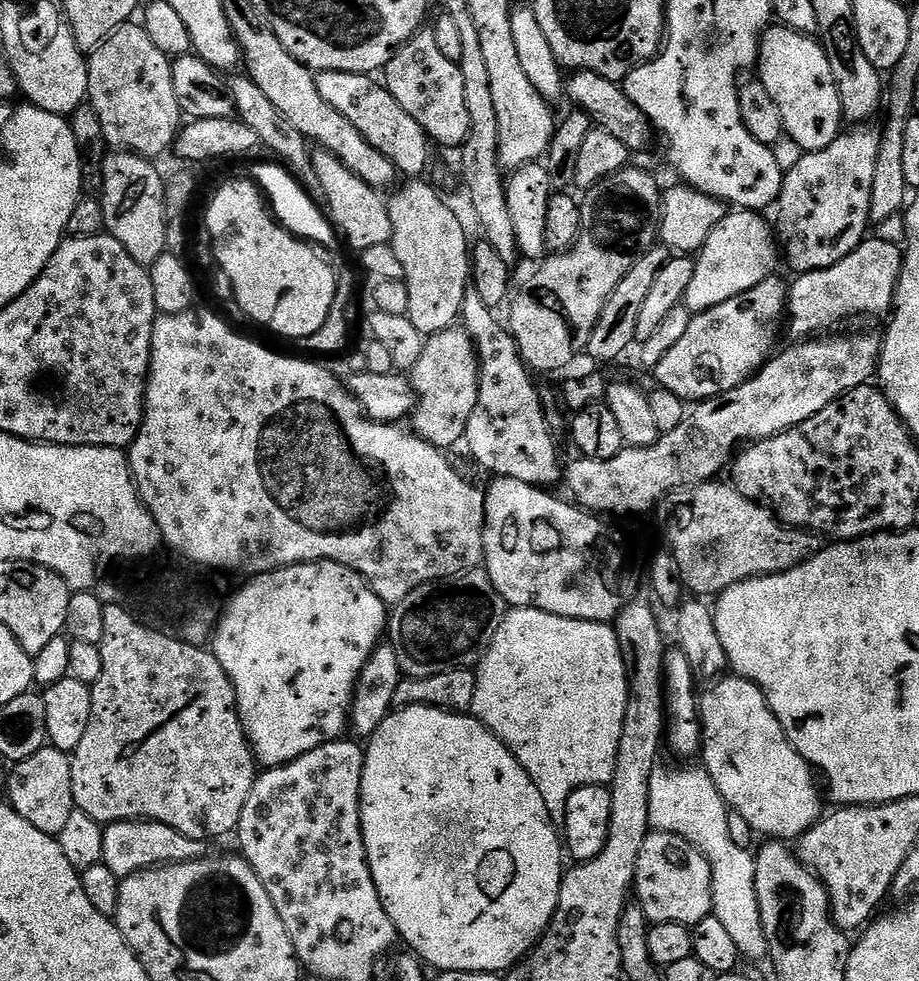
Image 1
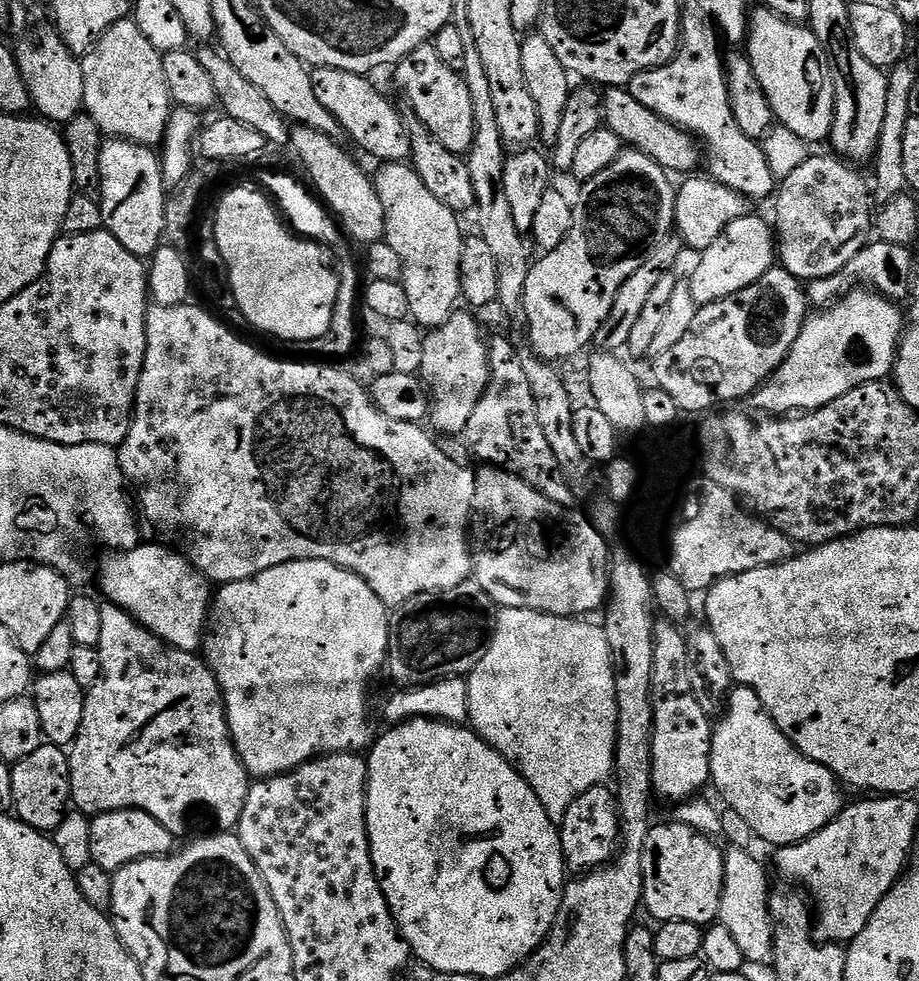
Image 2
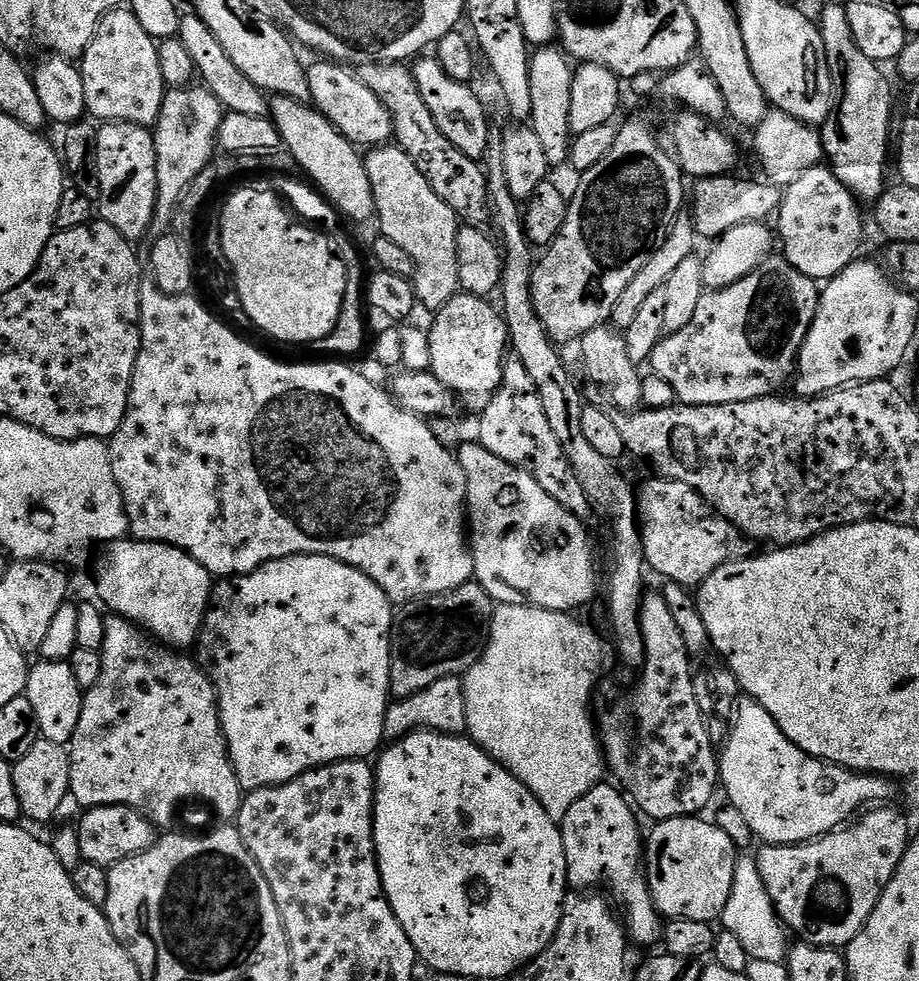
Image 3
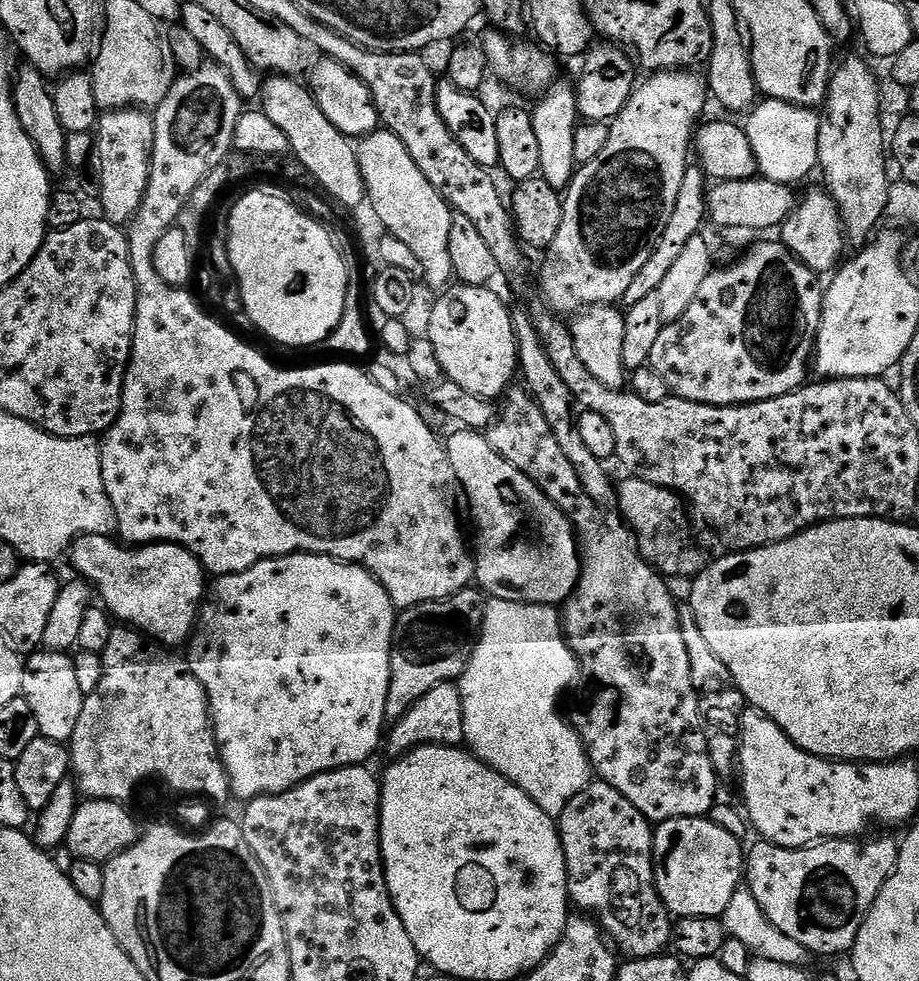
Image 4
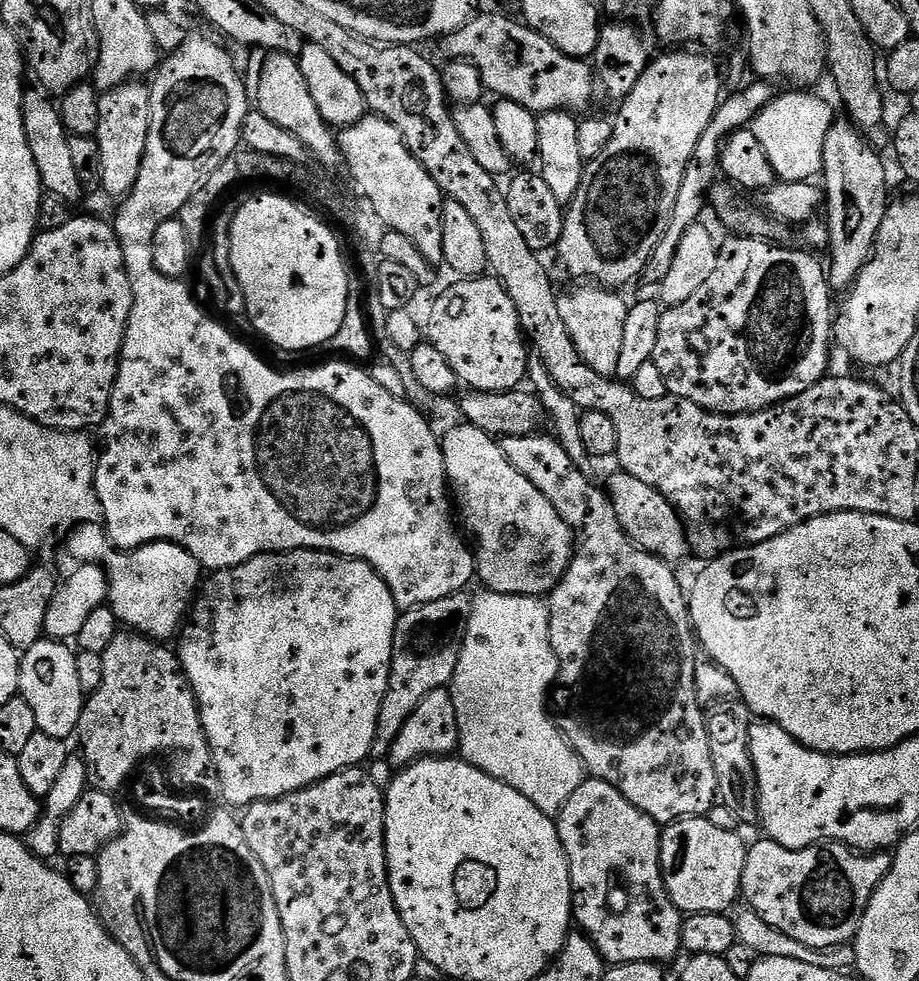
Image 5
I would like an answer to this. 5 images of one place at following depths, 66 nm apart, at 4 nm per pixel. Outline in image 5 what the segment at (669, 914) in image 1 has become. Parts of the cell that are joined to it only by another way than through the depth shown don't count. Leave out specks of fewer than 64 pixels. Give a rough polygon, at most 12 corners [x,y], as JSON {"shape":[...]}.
{"shape":[[706,818],[660,834],[664,885],[681,913],[741,899],[748,844]]}

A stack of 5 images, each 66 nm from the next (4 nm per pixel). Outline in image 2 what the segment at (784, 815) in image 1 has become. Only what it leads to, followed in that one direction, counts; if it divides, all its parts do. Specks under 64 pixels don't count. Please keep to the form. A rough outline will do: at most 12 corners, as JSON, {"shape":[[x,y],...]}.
{"shape":[[752,688],[712,730],[712,778],[771,846],[846,807]]}

